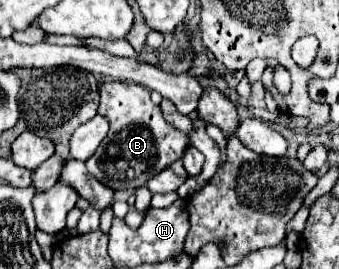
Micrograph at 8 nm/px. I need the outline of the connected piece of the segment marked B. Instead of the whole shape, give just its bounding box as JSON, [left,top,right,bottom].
[85,82,189,190]

